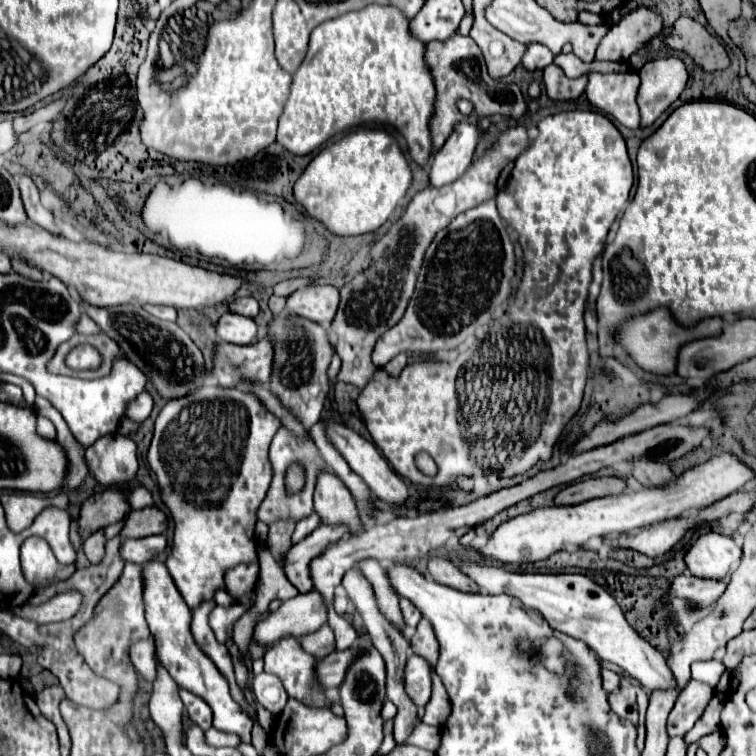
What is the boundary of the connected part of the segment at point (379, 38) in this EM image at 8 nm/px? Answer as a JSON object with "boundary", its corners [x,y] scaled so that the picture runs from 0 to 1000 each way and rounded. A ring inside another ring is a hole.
{"boundary":[[[484,8],[484,11],[479,11],[479,13],[460,16],[460,19],[450,21],[450,24],[431,26],[431,29],[426,29],[421,37],[415,37],[415,42],[413,42],[413,48],[410,48],[407,71],[405,71],[399,87],[394,90],[394,95],[386,101],[386,103],[389,103],[389,108],[386,108],[386,122],[384,122],[384,130],[381,130],[381,135],[378,135],[378,140],[376,140],[373,153],[370,153],[365,185],[368,185],[381,201],[386,201],[386,204],[392,204],[392,206],[402,206],[402,204],[410,204],[413,198],[423,196],[423,193],[426,193],[431,185],[437,185],[442,177],[455,175],[455,172],[460,172],[460,169],[466,169],[466,167],[476,167],[476,164],[481,164],[481,161],[511,161],[511,159],[516,159],[516,167],[521,167],[521,169],[534,180],[545,212],[553,214],[556,220],[561,220],[561,217],[566,214],[566,209],[569,209],[569,193],[571,193],[569,180],[566,180],[566,161],[569,161],[569,153],[571,153],[571,148],[574,148],[574,108],[571,108],[571,101],[569,101],[569,95],[566,95],[563,85],[561,85],[561,63],[563,63],[563,58],[542,48],[542,42],[540,42],[540,29],[542,29],[542,26],[540,26],[529,13],[524,13],[521,8]]]}

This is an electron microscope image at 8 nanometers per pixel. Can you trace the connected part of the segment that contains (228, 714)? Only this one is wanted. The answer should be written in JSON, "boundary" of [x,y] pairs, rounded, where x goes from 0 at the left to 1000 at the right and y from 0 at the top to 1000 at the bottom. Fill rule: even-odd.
{"boundary":[[[206,741],[190,746],[190,807],[193,807],[193,823],[206,849],[209,870],[217,878],[217,884],[225,889],[225,894],[241,910],[249,910],[254,918],[262,918],[270,929],[275,929],[275,934],[283,939],[283,963],[312,971],[325,984],[332,981],[331,947],[320,937],[315,937],[315,931],[304,921],[302,899],[291,894],[286,878],[280,878],[280,873],[275,873],[275,868],[270,868],[265,857],[259,857],[259,847],[254,847],[254,833],[251,833],[254,807],[243,799],[243,791],[230,775],[222,751]]]}

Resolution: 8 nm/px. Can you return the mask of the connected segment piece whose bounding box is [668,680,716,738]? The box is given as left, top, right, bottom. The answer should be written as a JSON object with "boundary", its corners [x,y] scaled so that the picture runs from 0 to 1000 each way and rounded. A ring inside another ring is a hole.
{"boundary":[[[913,899],[907,910],[899,915],[899,923],[894,926],[886,947],[884,947],[884,971],[886,976],[892,974],[905,974],[907,968],[915,966],[918,955],[929,947],[931,937],[942,926],[947,913],[937,907],[934,902],[926,899]]]}

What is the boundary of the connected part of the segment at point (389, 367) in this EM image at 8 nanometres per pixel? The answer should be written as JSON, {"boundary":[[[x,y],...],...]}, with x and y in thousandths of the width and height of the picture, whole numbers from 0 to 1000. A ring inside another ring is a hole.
{"boundary":[[[532,466],[532,468],[526,468],[524,474],[519,474],[519,476],[508,484],[508,489],[511,489],[511,492],[516,492],[519,497],[526,497],[526,495],[532,492],[532,487],[537,484],[537,479],[540,479],[540,471]]]}

